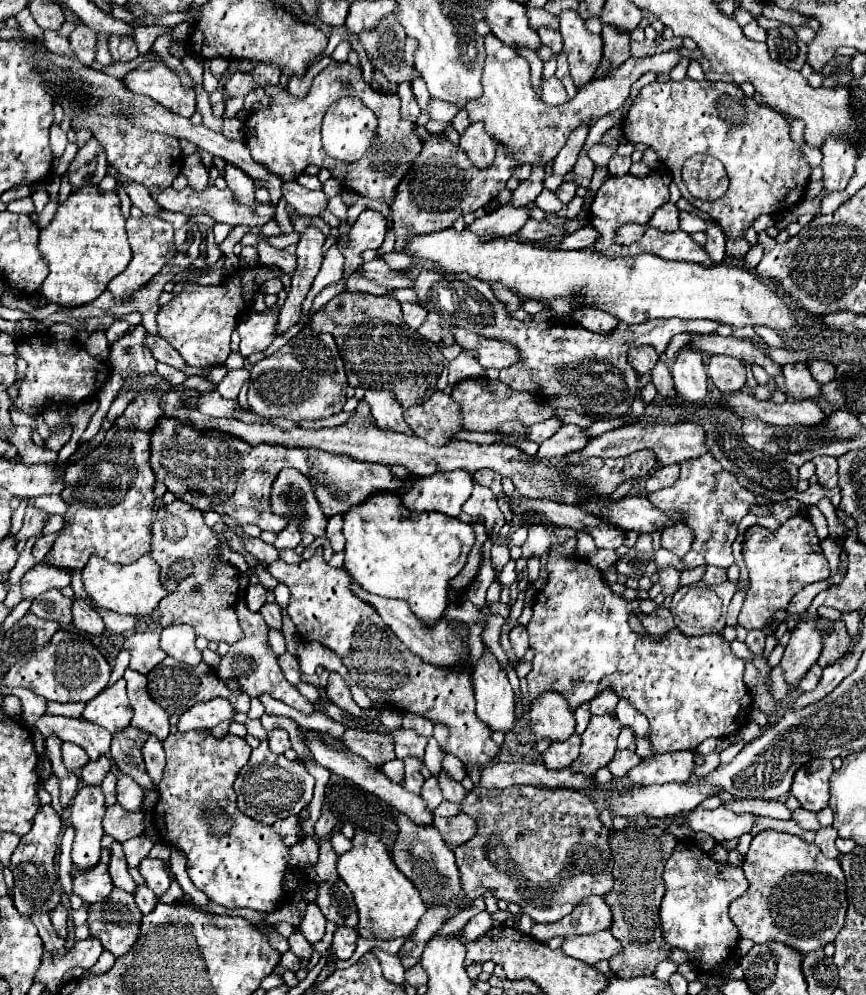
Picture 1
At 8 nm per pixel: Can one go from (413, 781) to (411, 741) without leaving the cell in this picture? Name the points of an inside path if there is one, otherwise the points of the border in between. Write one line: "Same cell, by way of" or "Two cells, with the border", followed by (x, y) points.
Two cells, with the border (401, 756), (417, 758), (417, 760), (419, 760), (420, 762), (421, 774), (426, 779)

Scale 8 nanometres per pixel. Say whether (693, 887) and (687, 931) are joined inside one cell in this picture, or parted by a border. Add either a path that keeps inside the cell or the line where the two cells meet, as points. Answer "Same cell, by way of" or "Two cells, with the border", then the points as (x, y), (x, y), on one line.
Same cell, by way of (686, 908)

